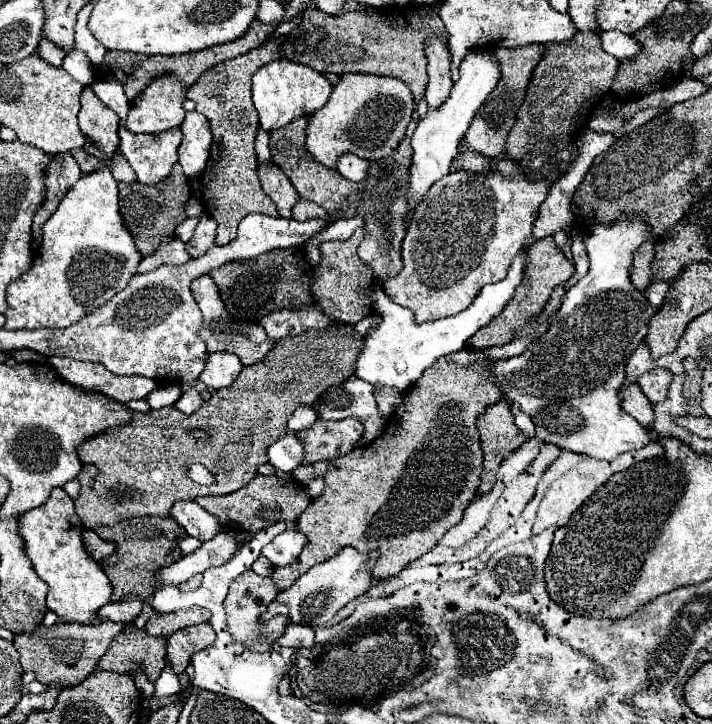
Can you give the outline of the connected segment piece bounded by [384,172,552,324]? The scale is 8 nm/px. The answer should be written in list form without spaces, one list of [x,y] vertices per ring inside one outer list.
[[[452,172],[446,178],[440,178],[430,188],[430,194],[414,208],[414,214],[408,222],[408,232],[402,242],[402,260],[404,270],[384,282],[386,296],[400,306],[406,306],[414,312],[414,322],[432,322],[438,318],[448,318],[468,308],[474,296],[482,286],[498,282],[506,276],[508,266],[514,256],[526,246],[532,236],[532,222],[536,220],[538,206],[544,202],[552,180],[528,182],[524,176],[502,178],[498,172],[490,174],[468,174]]]

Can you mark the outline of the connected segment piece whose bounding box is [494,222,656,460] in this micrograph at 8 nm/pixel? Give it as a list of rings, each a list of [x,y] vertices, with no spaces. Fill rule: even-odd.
[[[646,222],[598,224],[582,232],[582,242],[590,258],[588,274],[564,294],[562,306],[554,314],[546,334],[534,340],[522,356],[502,360],[494,368],[494,380],[502,386],[504,398],[512,404],[520,404],[520,410],[530,414],[536,426],[536,438],[542,442],[550,442],[562,450],[586,454],[596,460],[614,460],[622,452],[656,440],[650,428],[640,426],[622,410],[618,396],[618,388],[624,380],[624,364],[646,336],[648,314],[638,306],[648,306],[648,300],[630,282],[630,262],[634,258],[634,250],[638,250],[646,238],[650,238]]]

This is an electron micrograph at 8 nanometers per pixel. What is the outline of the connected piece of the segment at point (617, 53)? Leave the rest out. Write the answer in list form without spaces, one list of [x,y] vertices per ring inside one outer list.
[[[602,32],[602,46],[618,62],[626,62],[626,58],[636,58],[638,54],[638,40],[622,32]]]

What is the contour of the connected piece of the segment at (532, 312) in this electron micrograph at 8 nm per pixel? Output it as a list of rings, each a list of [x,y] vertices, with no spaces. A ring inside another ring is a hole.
[[[548,236],[548,238],[542,238],[542,240],[536,240],[532,246],[530,246],[530,260],[528,260],[528,266],[526,266],[526,274],[524,274],[524,280],[522,284],[516,288],[516,294],[512,298],[512,302],[508,302],[508,306],[502,310],[502,314],[498,314],[488,326],[480,328],[470,340],[468,340],[468,346],[474,344],[474,348],[492,348],[492,346],[504,346],[508,344],[514,334],[518,330],[522,330],[522,326],[532,318],[536,316],[538,312],[542,312],[544,304],[548,302],[552,290],[556,286],[560,286],[562,282],[566,282],[574,272],[576,272],[576,266],[572,260],[568,260],[564,256],[564,252],[556,246],[554,238]]]

